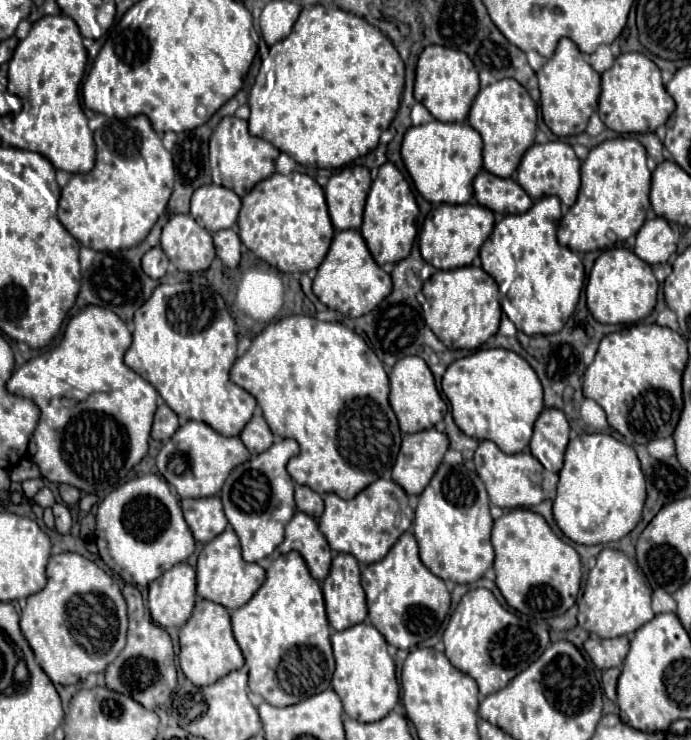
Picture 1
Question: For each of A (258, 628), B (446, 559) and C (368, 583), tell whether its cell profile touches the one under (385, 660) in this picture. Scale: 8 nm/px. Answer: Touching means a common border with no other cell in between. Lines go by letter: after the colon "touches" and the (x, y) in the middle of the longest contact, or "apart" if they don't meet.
A: touches (333, 657)
B: apart
C: touches (380, 632)

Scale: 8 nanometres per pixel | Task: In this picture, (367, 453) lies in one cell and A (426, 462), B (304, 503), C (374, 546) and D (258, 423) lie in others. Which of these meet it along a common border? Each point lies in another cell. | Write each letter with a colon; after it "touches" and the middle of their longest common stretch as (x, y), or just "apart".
A: touches (396, 454)
B: touches (309, 487)
C: touches (357, 493)
D: touches (268, 425)

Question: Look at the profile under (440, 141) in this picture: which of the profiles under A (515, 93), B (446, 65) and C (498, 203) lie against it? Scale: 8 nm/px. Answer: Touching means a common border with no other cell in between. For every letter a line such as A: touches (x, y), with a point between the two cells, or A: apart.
A: touches (482, 141)
B: touches (449, 122)
C: touches (472, 183)

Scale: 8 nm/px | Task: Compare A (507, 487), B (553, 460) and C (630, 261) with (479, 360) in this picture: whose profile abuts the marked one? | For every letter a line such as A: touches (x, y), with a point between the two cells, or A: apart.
A: touches (501, 449)
B: touches (533, 428)
C: apart

